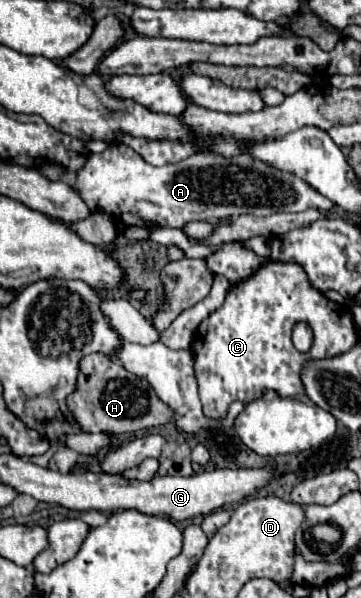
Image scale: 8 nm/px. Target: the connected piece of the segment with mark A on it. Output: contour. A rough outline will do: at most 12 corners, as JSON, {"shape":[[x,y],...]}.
{"shape":[[125,143],[73,185],[157,227],[333,203],[249,153],[155,167]]}

